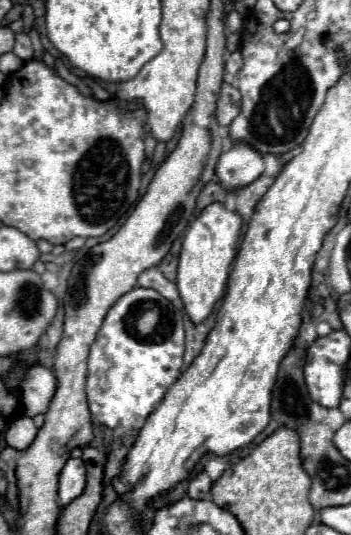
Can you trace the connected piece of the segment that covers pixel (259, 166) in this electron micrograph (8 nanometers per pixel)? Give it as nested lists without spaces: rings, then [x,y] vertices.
[[[235,143],[219,157],[215,173],[221,187],[235,191],[259,179],[263,175],[263,169],[263,157],[257,155],[257,151],[245,147],[243,143]]]

